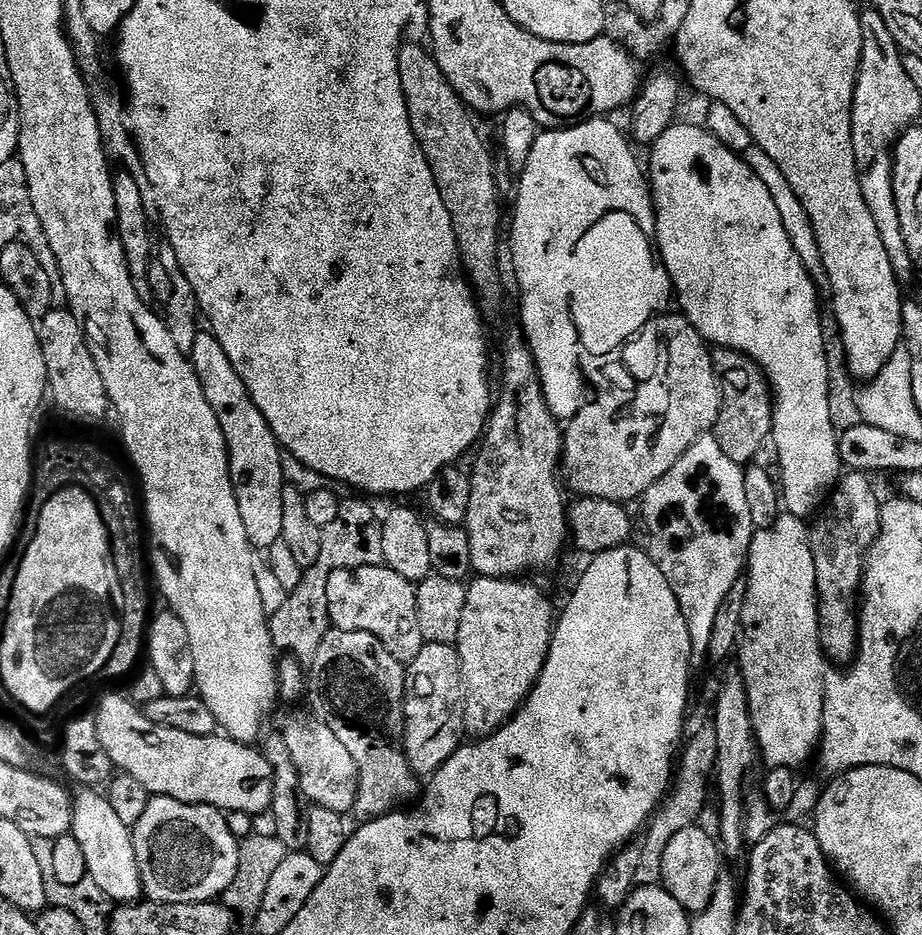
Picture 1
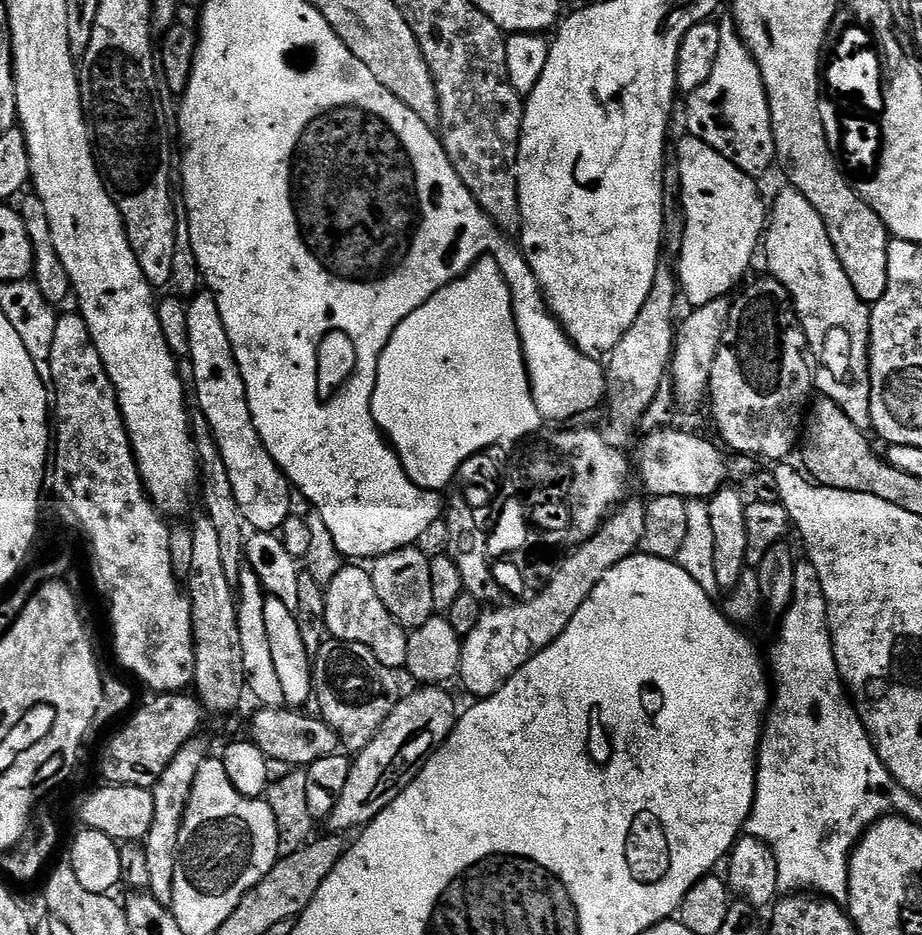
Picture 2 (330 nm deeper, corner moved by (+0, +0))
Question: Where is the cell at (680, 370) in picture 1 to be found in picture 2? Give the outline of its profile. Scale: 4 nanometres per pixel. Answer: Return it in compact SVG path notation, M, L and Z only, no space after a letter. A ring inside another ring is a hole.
M731 299L715 300L701 308L694 308L690 318L678 324L676 347L672 351L670 361L670 380L676 403L681 409L696 408L703 400L705 403L708 396L710 370L714 366L714 358L718 354L718 346L722 342L722 334L726 330L731 309Z

